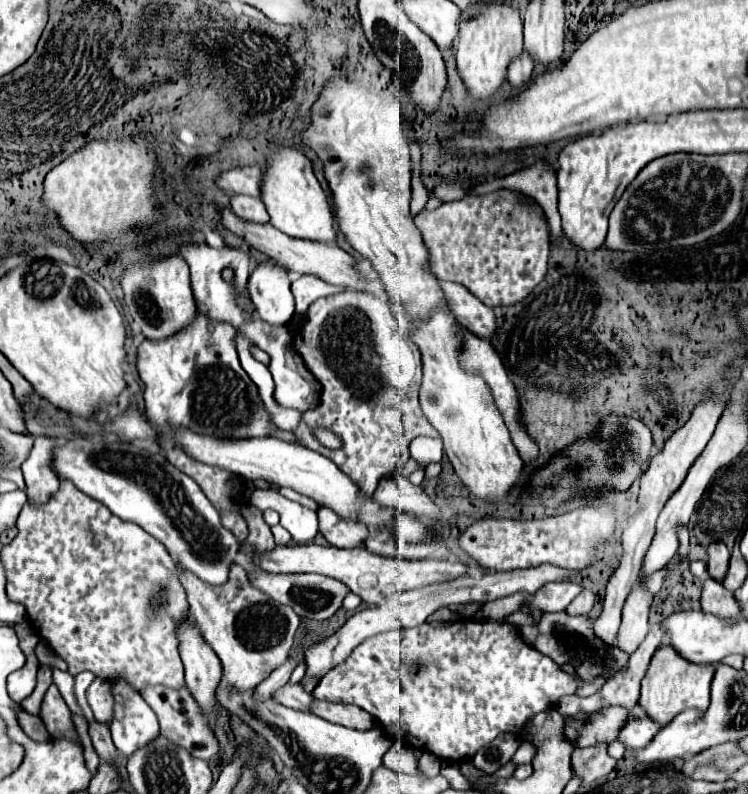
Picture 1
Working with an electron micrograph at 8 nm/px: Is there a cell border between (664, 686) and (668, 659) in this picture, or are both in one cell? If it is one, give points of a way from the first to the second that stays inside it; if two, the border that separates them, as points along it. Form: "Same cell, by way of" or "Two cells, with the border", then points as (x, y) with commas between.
Same cell, by way of (668, 685)

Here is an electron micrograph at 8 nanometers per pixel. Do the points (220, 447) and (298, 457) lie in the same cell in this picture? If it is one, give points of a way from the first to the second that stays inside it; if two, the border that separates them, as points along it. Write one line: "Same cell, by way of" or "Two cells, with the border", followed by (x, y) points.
Same cell, by way of (259, 461)

